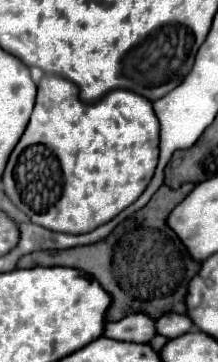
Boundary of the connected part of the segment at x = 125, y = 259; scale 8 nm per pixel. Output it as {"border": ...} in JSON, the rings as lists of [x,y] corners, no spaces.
{"border":[[[185,183],[179,189],[169,189],[163,185],[143,209],[119,223],[103,241],[63,251],[35,251],[23,255],[17,267],[59,265],[89,273],[111,295],[111,305],[105,313],[105,321],[119,321],[131,313],[145,313],[153,319],[161,317],[163,313],[185,313],[187,285],[199,271],[199,263],[189,257],[187,249],[165,221],[171,209],[179,205],[193,187],[193,183]]]}

